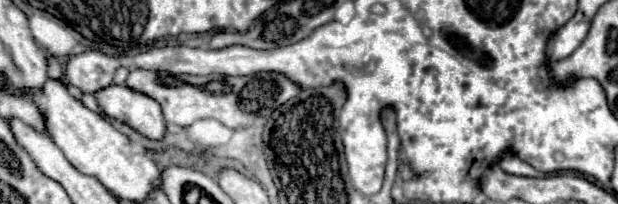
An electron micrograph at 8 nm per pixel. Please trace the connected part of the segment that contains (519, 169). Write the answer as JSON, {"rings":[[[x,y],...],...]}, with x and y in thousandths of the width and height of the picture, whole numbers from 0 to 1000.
{"rings":[[[812,750],[806,809],[825,848],[825,858],[848,858],[848,868],[877,868],[874,838],[867,838],[864,819],[858,819],[851,789],[838,779],[838,760],[832,750]]]}

